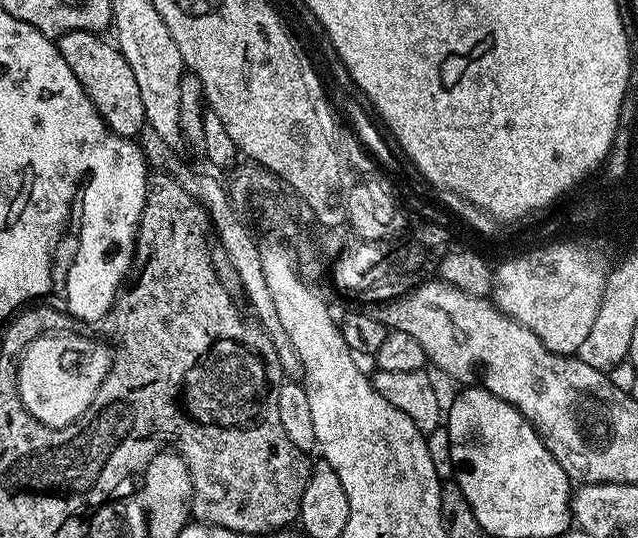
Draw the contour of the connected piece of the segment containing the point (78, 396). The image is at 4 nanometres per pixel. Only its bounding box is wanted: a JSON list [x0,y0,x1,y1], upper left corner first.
[17,332,113,428]

